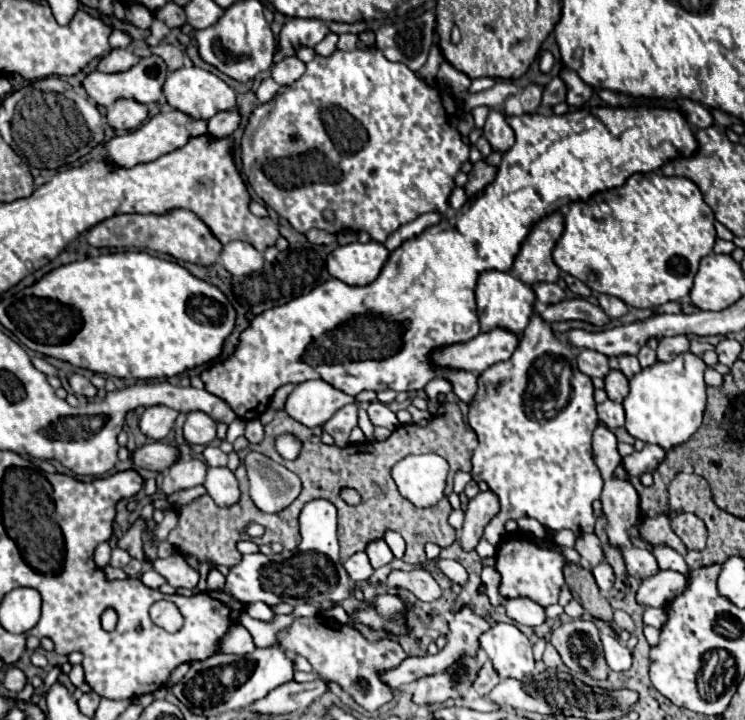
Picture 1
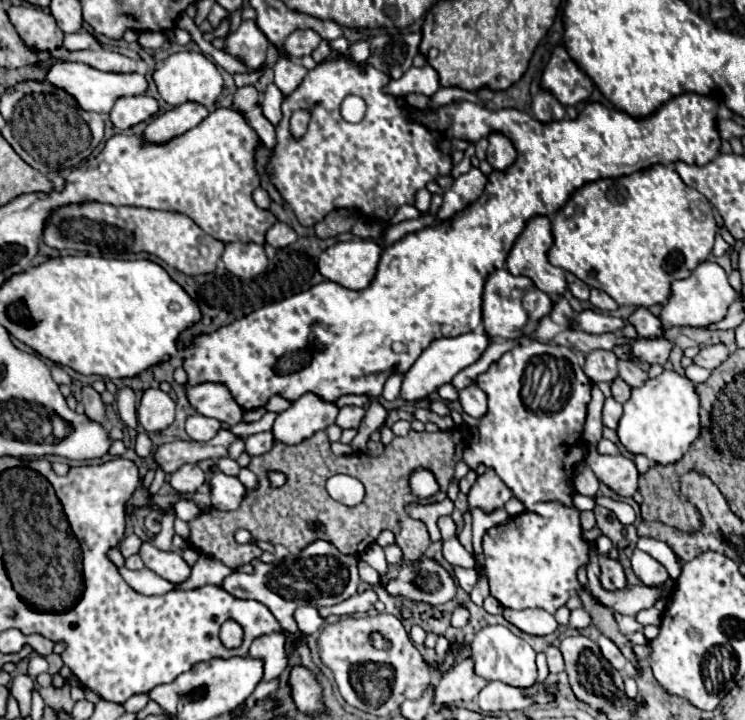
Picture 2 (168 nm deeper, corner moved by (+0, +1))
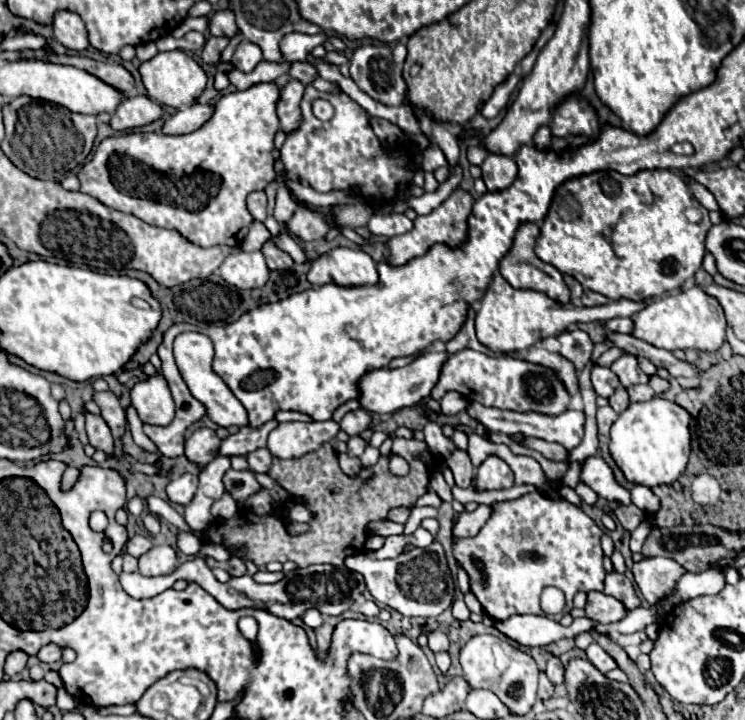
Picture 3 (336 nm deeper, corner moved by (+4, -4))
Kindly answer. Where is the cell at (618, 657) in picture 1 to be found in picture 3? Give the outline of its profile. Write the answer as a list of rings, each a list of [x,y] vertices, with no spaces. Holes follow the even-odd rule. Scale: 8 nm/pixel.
[[[593,642],[587,650],[587,660],[599,670],[599,672],[609,672],[609,670],[613,670],[613,668],[617,668],[617,664],[615,664],[615,660],[597,644],[597,642]]]

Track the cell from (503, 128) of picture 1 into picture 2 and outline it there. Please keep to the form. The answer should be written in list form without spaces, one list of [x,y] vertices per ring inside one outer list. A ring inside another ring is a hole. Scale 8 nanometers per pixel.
[[[491,133],[489,137],[489,149],[487,149],[487,161],[493,165],[493,169],[507,169],[513,165],[517,151],[509,137],[503,133]]]

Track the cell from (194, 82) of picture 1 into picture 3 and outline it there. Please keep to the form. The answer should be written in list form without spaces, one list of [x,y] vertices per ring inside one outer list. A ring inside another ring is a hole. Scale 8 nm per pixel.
[[[171,50],[171,52],[157,52],[151,60],[141,62],[139,74],[143,80],[143,86],[147,90],[147,96],[159,104],[171,106],[171,108],[181,108],[187,104],[193,104],[201,92],[205,90],[207,84],[207,74],[203,68],[187,56],[183,50]]]

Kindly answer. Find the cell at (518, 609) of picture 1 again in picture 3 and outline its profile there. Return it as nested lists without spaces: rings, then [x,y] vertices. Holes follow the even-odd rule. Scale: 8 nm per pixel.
[[[531,614],[511,616],[503,622],[495,622],[495,628],[521,646],[547,646],[561,638],[575,638],[579,632],[591,632],[591,630],[599,634],[611,632],[609,624],[599,624],[587,618],[575,620],[569,628],[563,628],[559,622],[547,616],[531,616]]]

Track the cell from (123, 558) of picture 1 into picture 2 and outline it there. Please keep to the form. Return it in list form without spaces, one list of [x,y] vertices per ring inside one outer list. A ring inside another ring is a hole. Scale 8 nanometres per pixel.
[[[129,535],[129,537],[125,537],[121,543],[119,543],[119,551],[121,551],[121,555],[127,559],[127,557],[131,557],[131,555],[135,555],[137,551],[139,551],[139,545],[141,545],[143,541],[137,537],[137,535]]]

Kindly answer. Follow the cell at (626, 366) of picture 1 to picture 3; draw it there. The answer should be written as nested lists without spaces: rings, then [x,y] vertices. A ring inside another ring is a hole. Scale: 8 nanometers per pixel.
[[[647,384],[631,386],[631,390],[627,390],[627,392],[629,392],[629,398],[631,398],[633,402],[643,402],[643,400],[651,400],[651,398],[655,398],[655,392],[653,392],[651,386],[647,386]]]

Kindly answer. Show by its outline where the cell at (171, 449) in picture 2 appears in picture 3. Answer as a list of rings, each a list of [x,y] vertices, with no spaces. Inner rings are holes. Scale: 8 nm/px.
[[[269,420],[259,428],[243,426],[237,434],[233,434],[221,442],[221,454],[223,456],[245,456],[257,448],[263,448],[269,432],[275,430],[277,426],[279,426],[277,420]]]

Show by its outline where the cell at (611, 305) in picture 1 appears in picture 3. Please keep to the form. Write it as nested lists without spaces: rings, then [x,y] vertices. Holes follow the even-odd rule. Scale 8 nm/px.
[[[585,290],[583,296],[581,296],[581,302],[583,302],[585,306],[599,306],[599,304],[607,304],[609,298],[603,296],[603,294],[597,294],[597,292],[593,292],[593,290]]]

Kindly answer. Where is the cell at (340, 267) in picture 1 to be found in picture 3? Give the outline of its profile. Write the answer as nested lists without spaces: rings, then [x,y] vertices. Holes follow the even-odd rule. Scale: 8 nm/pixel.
[[[333,248],[321,254],[307,272],[311,284],[339,284],[339,286],[369,286],[375,284],[377,264],[361,248]]]

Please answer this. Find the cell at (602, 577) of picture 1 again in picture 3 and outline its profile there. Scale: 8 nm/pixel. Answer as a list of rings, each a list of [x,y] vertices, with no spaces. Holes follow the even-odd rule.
[[[619,572],[607,574],[605,590],[603,592],[613,596],[613,598],[617,598],[625,606],[625,610],[633,610],[633,608],[641,606],[641,600],[635,594],[635,588],[633,588],[631,580],[625,574],[619,574]]]

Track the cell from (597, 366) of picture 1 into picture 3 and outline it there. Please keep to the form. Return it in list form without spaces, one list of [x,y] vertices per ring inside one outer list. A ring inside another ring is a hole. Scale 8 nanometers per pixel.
[[[597,364],[591,368],[591,380],[593,380],[595,392],[605,398],[609,398],[615,392],[615,388],[619,386],[619,378],[615,378],[611,368],[603,368]]]

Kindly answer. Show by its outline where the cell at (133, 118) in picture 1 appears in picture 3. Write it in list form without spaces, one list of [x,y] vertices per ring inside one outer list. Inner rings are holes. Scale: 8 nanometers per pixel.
[[[133,96],[133,98],[125,98],[117,106],[109,124],[115,130],[131,130],[131,128],[141,128],[145,124],[151,124],[161,116],[163,116],[163,108],[159,102],[147,96]]]

